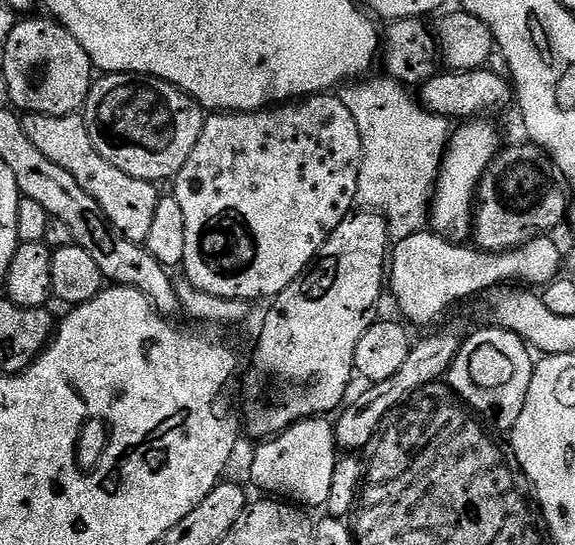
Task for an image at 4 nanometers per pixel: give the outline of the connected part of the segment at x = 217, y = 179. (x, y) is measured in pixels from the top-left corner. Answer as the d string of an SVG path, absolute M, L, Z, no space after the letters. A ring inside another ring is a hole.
M330 92L311 94L309 98L278 104L270 109L211 113L200 132L196 148L192 148L192 156L188 156L184 168L180 168L178 175L172 179L172 196L176 204L184 208L184 260L181 269L186 270L185 281L191 282L214 298L277 298L280 292L284 292L284 288L288 288L288 284L292 284L306 272L307 266L317 258L320 248L330 239L332 232L336 232L340 223L355 209L360 162L360 133L352 112L348 112L340 98Z

